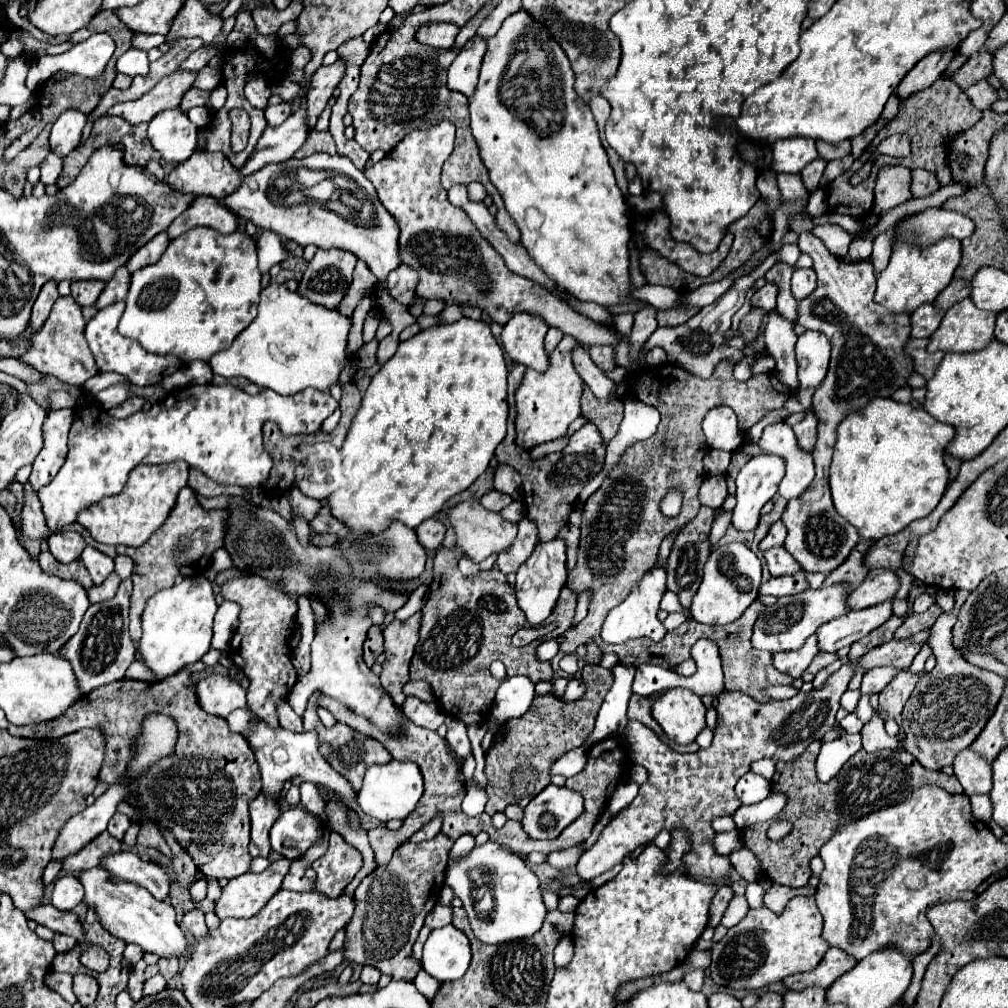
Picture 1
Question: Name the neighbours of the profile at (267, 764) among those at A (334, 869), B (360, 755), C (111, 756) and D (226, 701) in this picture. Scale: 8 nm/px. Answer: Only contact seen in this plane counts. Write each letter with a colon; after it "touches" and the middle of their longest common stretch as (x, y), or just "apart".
A: apart
B: touches (341, 775)
C: touches (249, 747)
D: touches (236, 708)

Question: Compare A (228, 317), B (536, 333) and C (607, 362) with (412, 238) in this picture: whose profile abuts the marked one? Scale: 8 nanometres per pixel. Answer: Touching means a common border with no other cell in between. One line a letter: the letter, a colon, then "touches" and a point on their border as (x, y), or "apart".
A: apart
B: touches (531, 313)
C: touches (601, 344)

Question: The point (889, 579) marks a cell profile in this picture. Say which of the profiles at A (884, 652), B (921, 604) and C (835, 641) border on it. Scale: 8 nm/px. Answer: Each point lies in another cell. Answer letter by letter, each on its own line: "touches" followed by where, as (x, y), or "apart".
A: apart
B: apart
C: touches (871, 606)

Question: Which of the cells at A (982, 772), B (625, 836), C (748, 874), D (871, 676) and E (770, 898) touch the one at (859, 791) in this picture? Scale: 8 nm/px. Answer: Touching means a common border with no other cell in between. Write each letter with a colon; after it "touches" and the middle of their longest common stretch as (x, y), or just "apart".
A: touches (959, 782)
B: touches (800, 755)
C: touches (756, 858)
D: apart
E: touches (789, 886)

